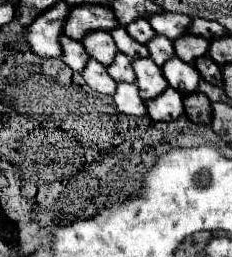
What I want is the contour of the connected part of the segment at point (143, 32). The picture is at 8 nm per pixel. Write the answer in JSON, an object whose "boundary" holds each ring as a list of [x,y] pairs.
{"boundary":[[[148,19],[134,21],[132,25],[126,27],[126,31],[128,31],[130,37],[134,37],[136,41],[140,41],[140,43],[144,43],[144,45],[146,45],[150,39],[156,37],[156,31],[152,29],[152,25],[148,25]]]}

